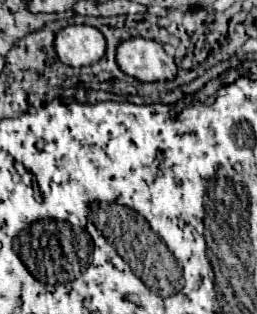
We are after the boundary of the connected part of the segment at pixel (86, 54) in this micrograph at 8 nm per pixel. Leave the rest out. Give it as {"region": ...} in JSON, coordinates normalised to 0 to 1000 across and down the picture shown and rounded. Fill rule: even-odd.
{"region":[[[265,80],[218,105],[210,156],[241,201],[272,213],[327,213],[397,188],[412,131],[374,86]]]}

